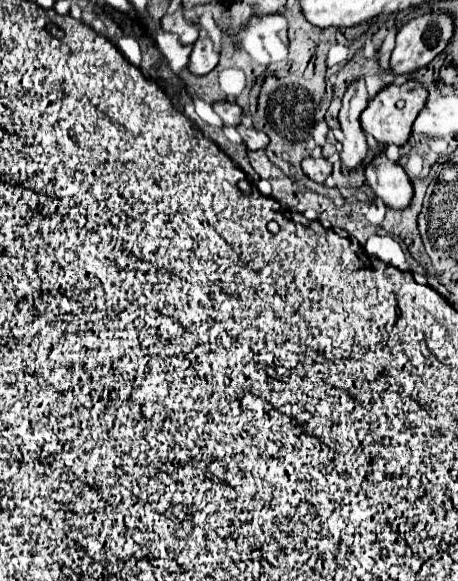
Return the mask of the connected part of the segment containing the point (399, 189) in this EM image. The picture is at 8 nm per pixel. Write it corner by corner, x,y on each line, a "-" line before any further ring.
385,153
375,155
371,163
365,167
367,183
371,185
373,193
385,201
387,207
405,209
413,199
413,187
399,163
387,159

